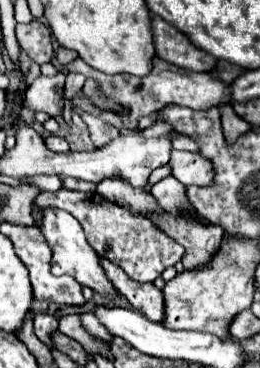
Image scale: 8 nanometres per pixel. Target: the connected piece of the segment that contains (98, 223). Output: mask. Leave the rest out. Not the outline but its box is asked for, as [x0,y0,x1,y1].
[33,189,185,283]

